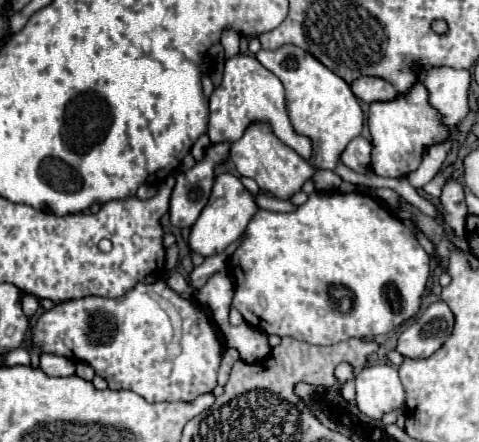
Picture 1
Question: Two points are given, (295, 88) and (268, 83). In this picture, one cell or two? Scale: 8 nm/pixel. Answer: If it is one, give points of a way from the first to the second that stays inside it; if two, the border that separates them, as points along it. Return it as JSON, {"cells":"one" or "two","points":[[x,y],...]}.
{"cells":"two","points":[[255,55],[256,59],[282,82],[285,89],[288,115],[296,133],[305,135],[312,140],[314,154],[309,160]]}

